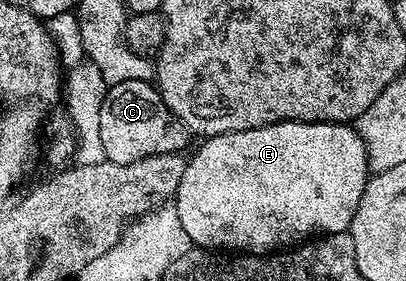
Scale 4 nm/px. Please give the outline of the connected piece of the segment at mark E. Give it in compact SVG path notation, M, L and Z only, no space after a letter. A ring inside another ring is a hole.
M286 120L280 124L266 124L253 130L209 136L202 142L204 144L195 153L190 153L185 166L185 174L181 174L181 186L177 186L173 197L175 213L181 225L185 226L192 245L208 250L234 250L239 254L274 254L280 250L290 249L300 242L310 241L320 234L345 232L350 229L354 212L357 210L358 202L361 200L362 192L369 179L365 142L361 142L361 138L350 123L306 124L300 120Z

